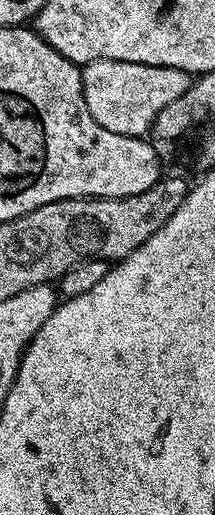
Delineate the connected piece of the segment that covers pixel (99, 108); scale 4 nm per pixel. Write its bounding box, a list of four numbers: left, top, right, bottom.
[81,59,190,136]

